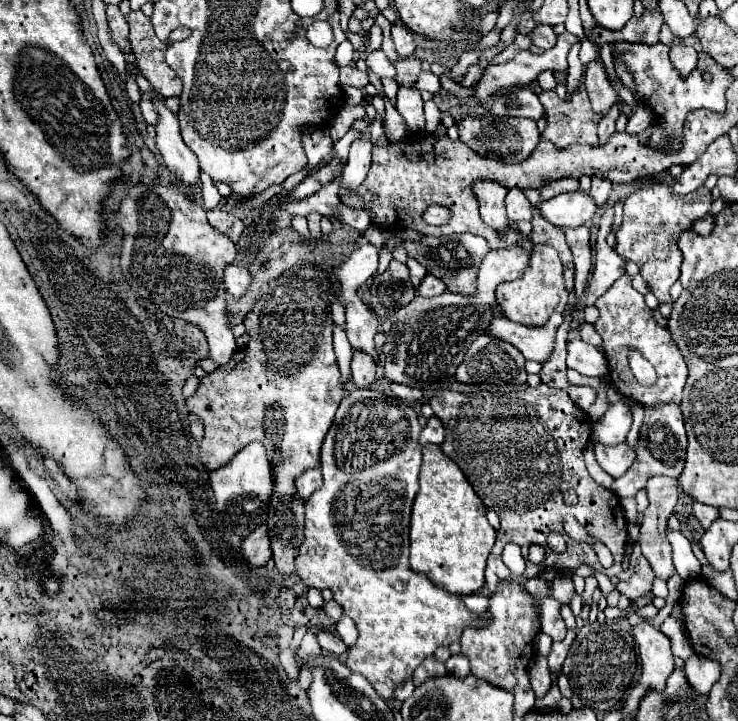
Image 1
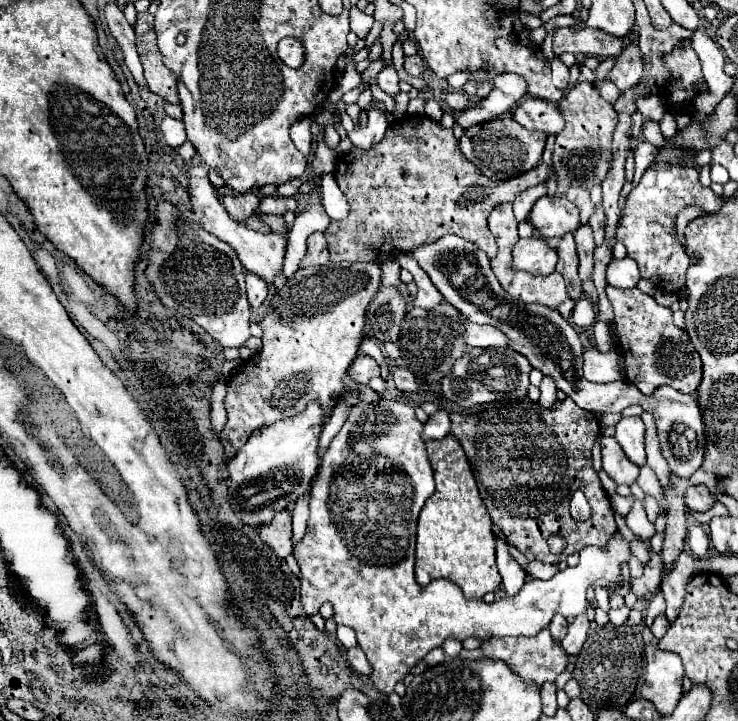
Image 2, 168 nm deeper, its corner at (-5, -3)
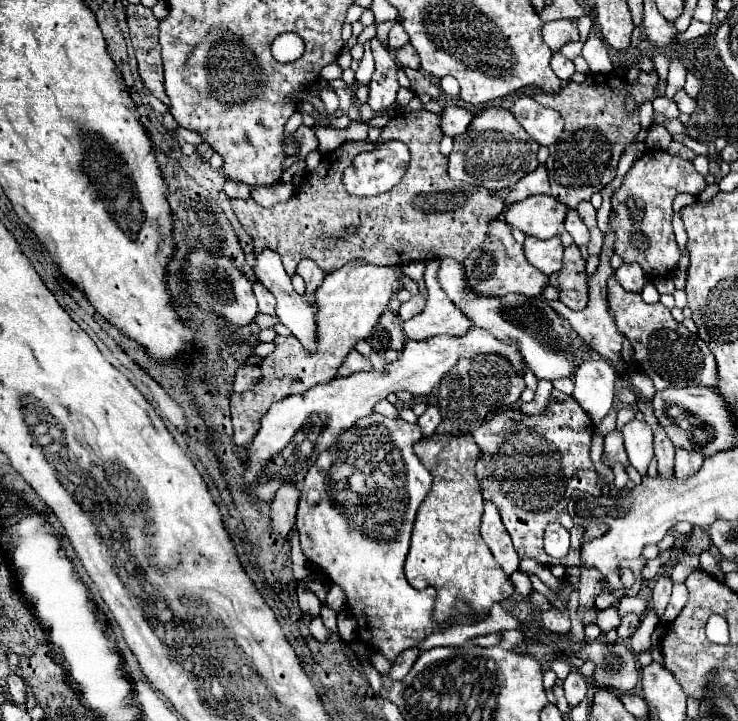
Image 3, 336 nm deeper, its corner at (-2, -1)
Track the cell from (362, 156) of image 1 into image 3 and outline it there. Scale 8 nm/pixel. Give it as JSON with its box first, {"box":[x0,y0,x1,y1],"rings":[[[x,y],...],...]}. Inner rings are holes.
{"box":[368,38,400,110],"rings":[[[372,38],[370,46],[376,60],[376,70],[370,82],[368,104],[372,106],[372,110],[386,110],[396,100],[396,94],[400,90],[400,84],[396,80],[398,64],[392,58],[390,50],[378,42],[378,38]]]}

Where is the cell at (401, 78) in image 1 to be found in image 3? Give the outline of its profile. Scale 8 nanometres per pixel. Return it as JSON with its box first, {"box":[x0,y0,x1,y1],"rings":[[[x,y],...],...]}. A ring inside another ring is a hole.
{"box":[396,44,420,68],"rings":[[[410,44],[396,50],[396,60],[408,68],[420,68],[420,60],[416,58],[416,50]]]}

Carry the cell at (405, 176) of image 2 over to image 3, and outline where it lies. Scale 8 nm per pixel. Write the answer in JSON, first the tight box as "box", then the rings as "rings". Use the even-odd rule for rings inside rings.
{"box":[230,112,510,276],"rings":[[[400,112],[394,116],[380,134],[380,142],[386,140],[400,140],[410,148],[412,160],[404,174],[404,178],[386,194],[372,196],[372,198],[358,198],[344,190],[342,184],[342,172],[346,166],[350,166],[350,156],[362,152],[362,146],[368,146],[368,142],[344,142],[330,154],[322,156],[322,162],[316,170],[306,172],[304,182],[294,190],[288,202],[282,202],[278,206],[264,208],[256,204],[252,198],[246,200],[230,200],[234,214],[238,216],[242,228],[250,234],[254,244],[254,254],[260,254],[262,250],[274,250],[286,268],[290,276],[296,274],[296,266],[302,258],[314,260],[326,274],[338,270],[350,260],[366,260],[372,264],[408,264],[414,260],[434,260],[434,258],[454,258],[456,262],[462,262],[480,242],[486,238],[486,226],[490,220],[498,218],[504,210],[504,198],[508,196],[510,188],[504,188],[500,192],[488,192],[480,186],[468,186],[462,182],[456,182],[448,178],[448,160],[440,154],[440,140],[442,134],[438,132],[438,114],[432,112]]]}

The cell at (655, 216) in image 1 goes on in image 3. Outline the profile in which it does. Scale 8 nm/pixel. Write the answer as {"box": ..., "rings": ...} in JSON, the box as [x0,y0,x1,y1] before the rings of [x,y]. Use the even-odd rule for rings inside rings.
{"box":[610,150,706,278],"rings":[[[646,150],[640,160],[632,164],[622,180],[622,186],[612,194],[610,226],[616,234],[614,252],[624,262],[638,262],[650,278],[668,276],[680,260],[672,230],[672,200],[678,192],[690,192],[698,196],[704,188],[706,182],[690,160],[672,156],[666,150]]]}

